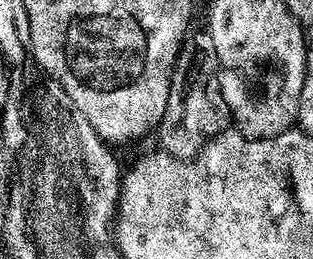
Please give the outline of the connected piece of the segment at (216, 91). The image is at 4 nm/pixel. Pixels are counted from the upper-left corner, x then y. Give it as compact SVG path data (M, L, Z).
M202 33L195 43L187 42L178 52L174 72L168 89L168 105L164 105L164 117L156 128L156 136L161 150L177 159L192 159L206 140L227 130L231 122L230 110L222 96L222 86L218 80L218 58L209 34Z

